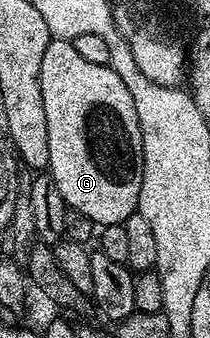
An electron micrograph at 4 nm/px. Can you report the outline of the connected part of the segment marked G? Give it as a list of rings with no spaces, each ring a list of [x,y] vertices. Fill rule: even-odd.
[[[52,39],[46,45],[46,53],[42,53],[40,84],[42,105],[46,105],[46,133],[50,137],[47,170],[58,185],[58,193],[62,193],[71,210],[82,213],[94,225],[109,227],[126,222],[137,214],[144,168],[142,133],[130,89],[126,89],[122,77],[118,77],[112,67],[84,60],[68,39]]]

